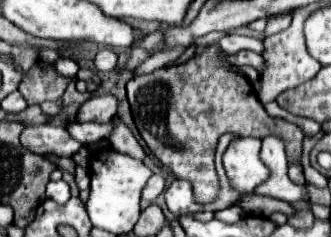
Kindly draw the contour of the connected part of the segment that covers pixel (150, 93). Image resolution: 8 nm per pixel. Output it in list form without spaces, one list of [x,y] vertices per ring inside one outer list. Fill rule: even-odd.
[[[208,45],[186,63],[164,65],[150,75],[134,77],[126,85],[128,101],[136,127],[148,149],[168,167],[174,177],[192,183],[196,203],[212,203],[218,197],[220,183],[214,167],[214,149],[222,133],[236,133],[238,137],[268,137],[278,135],[286,143],[288,161],[302,153],[302,131],[284,121],[270,117],[250,79],[236,73],[218,45]]]

